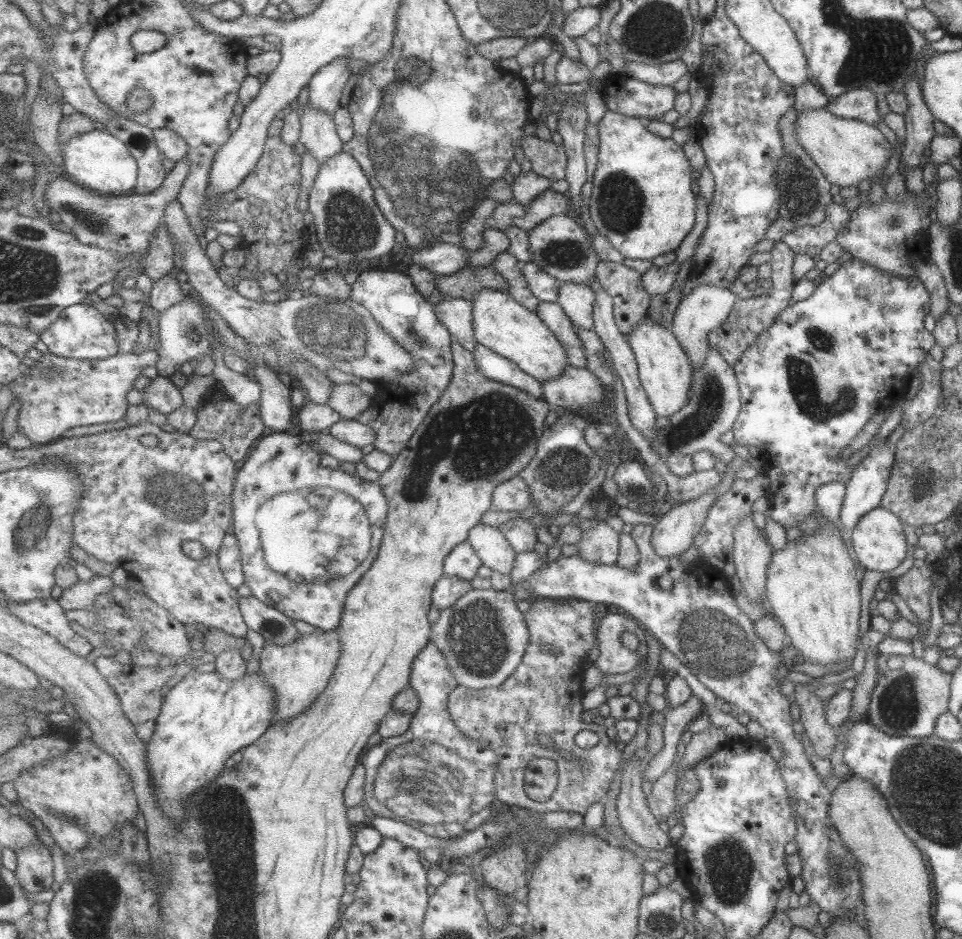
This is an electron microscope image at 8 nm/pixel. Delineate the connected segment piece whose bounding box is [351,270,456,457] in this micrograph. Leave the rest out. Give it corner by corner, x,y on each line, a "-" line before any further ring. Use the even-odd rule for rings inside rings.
365,270
359,275
357,282
352,284
351,297
359,304
364,304
381,328
415,359
412,370
393,384
397,388
387,388
385,381
379,381
379,394
389,398
375,398
373,408
357,418
376,432
373,449
396,457
408,446
412,436
431,412
432,406
444,395
452,382
456,368
452,351
454,337
437,316
436,305
423,296
408,274
393,270

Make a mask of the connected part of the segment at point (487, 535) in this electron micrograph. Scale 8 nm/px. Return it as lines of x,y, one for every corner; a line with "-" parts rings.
481,522
472,528
468,541
485,566
502,574
509,574
514,569
518,552
511,546
500,527

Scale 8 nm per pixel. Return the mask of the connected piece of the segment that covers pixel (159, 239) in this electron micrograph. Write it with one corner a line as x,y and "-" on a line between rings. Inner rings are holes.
165,223
157,229
155,237
151,240
144,274
154,284
175,271
176,250
172,240
170,230

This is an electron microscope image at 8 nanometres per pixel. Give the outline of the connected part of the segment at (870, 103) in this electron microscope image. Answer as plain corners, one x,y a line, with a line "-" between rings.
856,88
829,100
824,109
834,116
876,126
876,122
881,119
877,113
877,99
868,88

